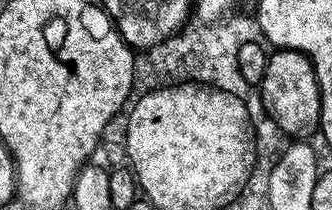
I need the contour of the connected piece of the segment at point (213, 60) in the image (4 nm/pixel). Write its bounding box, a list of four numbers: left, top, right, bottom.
[134,19,286,194]

